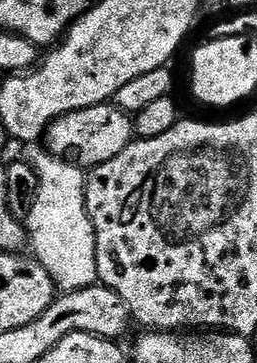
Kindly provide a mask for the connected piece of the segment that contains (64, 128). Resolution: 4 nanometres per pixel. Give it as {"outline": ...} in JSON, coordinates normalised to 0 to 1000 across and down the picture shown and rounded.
{"outline":[[[397,284],[346,300],[268,311],[253,322],[202,333],[175,375],[179,413],[284,449],[296,460],[350,466],[409,444],[440,444],[471,410],[518,391],[518,328],[490,306],[463,303],[432,284]]]}

